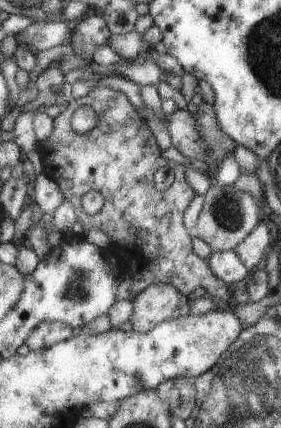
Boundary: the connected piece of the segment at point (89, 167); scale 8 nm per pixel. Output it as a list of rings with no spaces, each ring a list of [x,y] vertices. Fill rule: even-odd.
[[[108,86],[93,87],[88,95],[78,99],[71,99],[62,108],[62,111],[54,117],[53,132],[43,142],[40,142],[39,151],[42,160],[43,172],[49,175],[60,188],[65,199],[70,200],[76,212],[76,218],[80,221],[84,229],[95,228],[103,230],[110,238],[111,244],[115,244],[117,254],[126,263],[128,270],[126,273],[133,275],[133,286],[130,300],[135,300],[141,291],[149,285],[155,283],[169,283],[178,287],[180,291],[190,299],[192,291],[196,288],[205,288],[207,295],[217,301],[222,307],[238,307],[233,295],[229,292],[226,282],[214,275],[213,269],[208,260],[201,260],[191,246],[191,236],[187,234],[183,226],[183,212],[187,210],[189,202],[193,200],[195,191],[189,186],[185,178],[187,163],[180,165],[161,156],[161,148],[155,142],[155,136],[151,134],[147,122],[135,110],[127,95],[121,90],[114,90]],[[83,105],[89,105],[96,112],[97,124],[89,130],[87,134],[79,134],[73,130],[71,117],[72,114]],[[167,166],[174,172],[174,182],[166,191],[159,191],[155,188],[153,175],[158,168]],[[145,178],[147,183],[141,184],[140,180]],[[89,191],[100,192],[105,199],[103,208],[98,213],[90,215],[82,207],[82,196]]]

